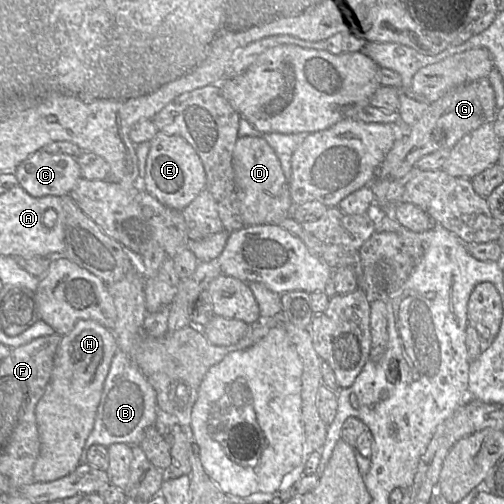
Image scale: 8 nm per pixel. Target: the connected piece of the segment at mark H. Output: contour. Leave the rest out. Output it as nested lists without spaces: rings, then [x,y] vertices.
[[[78,320],[73,329],[61,337],[49,382],[35,408],[40,438],[40,452],[33,466],[35,482],[57,480],[79,465],[85,441],[94,426],[106,376],[117,351],[114,333],[94,320]]]

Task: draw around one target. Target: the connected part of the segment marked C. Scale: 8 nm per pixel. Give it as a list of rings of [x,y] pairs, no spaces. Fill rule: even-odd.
[[[40,149],[15,170],[18,184],[33,197],[67,196],[82,178],[75,157],[49,154]]]

